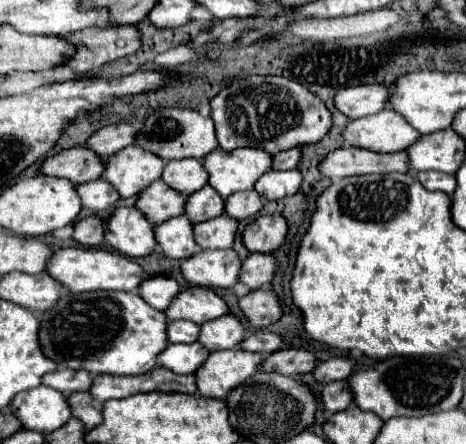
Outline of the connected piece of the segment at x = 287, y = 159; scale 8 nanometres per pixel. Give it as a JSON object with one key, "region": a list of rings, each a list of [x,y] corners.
{"region":[[[287,149],[287,151],[277,153],[277,155],[273,157],[273,169],[277,169],[277,171],[295,169],[297,163],[299,163],[299,155],[301,155],[299,149]]]}

